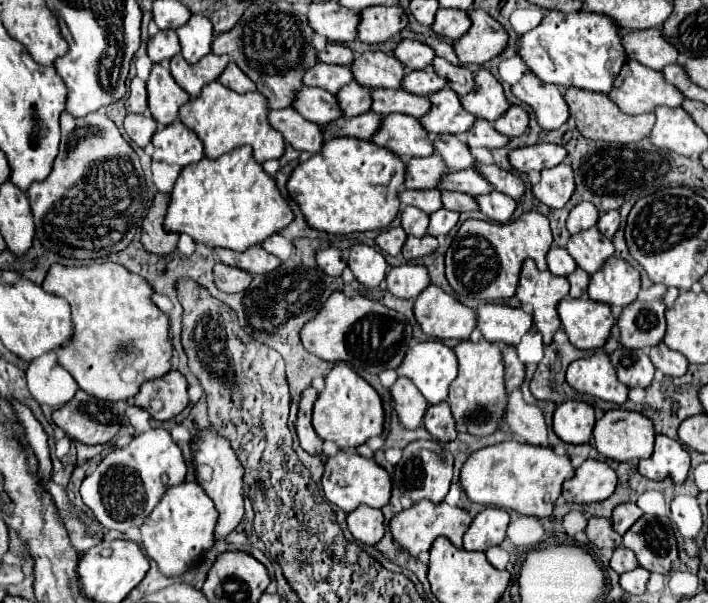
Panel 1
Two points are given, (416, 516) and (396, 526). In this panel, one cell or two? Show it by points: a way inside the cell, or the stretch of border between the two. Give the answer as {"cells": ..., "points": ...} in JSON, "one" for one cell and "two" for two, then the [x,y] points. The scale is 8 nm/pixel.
{"cells":"one","points":[[404,519]]}

